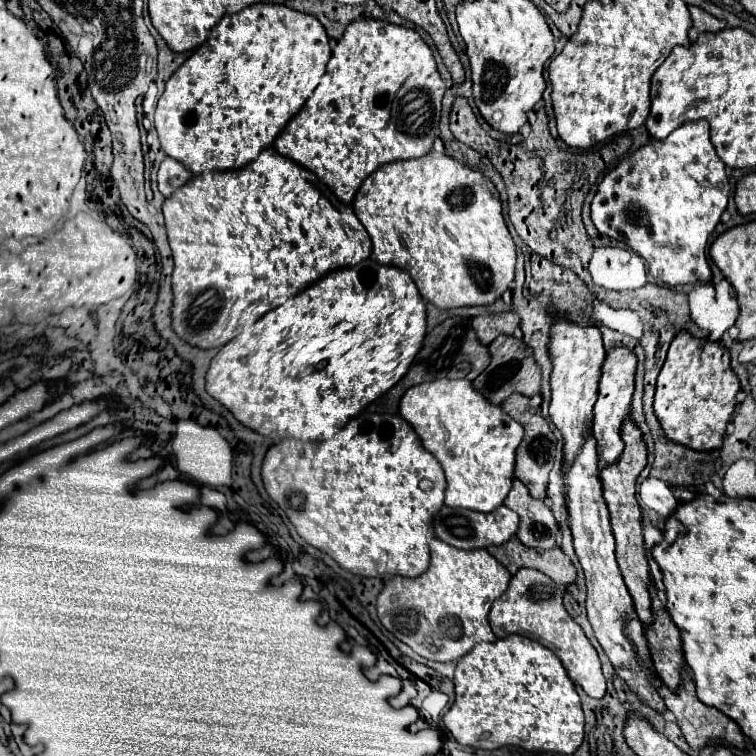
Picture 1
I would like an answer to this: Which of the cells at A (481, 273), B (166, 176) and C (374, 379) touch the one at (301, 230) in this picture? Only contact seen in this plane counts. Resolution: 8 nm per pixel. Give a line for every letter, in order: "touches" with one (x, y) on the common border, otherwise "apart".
A: touches (369, 238)
B: touches (179, 187)
C: touches (291, 298)

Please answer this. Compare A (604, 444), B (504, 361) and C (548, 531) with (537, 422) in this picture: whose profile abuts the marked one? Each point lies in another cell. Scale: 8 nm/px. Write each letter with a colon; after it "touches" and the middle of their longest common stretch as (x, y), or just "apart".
A: apart
B: touches (520, 393)
C: touches (526, 488)

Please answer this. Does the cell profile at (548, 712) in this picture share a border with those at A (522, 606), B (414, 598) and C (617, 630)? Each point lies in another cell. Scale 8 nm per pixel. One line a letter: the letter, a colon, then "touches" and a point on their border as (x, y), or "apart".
A: touches (547, 648)
B: touches (476, 644)
C: apart

